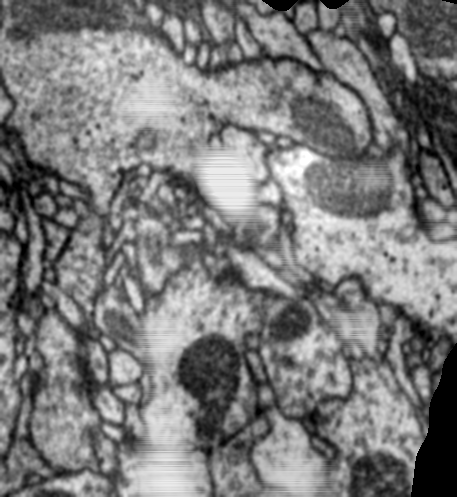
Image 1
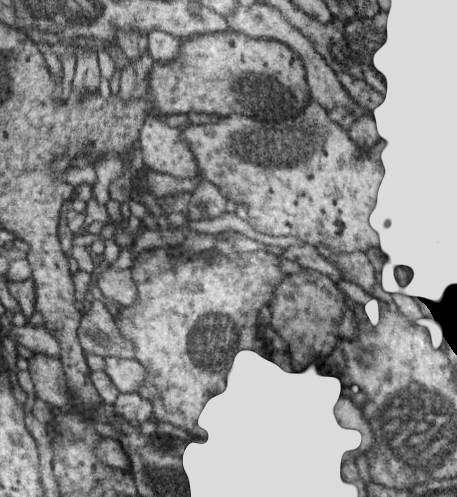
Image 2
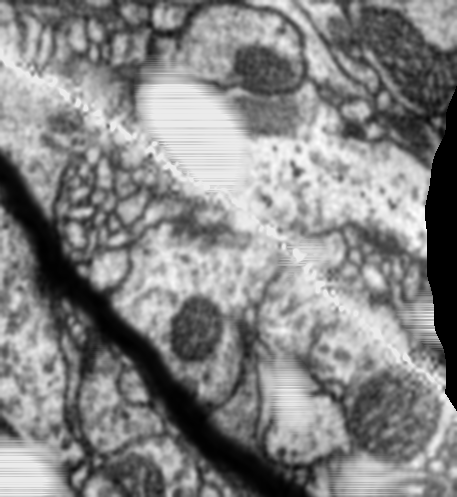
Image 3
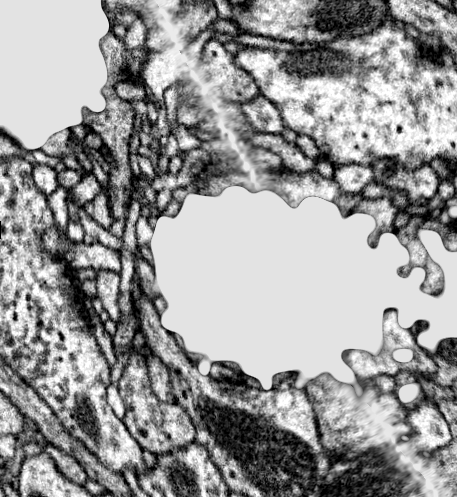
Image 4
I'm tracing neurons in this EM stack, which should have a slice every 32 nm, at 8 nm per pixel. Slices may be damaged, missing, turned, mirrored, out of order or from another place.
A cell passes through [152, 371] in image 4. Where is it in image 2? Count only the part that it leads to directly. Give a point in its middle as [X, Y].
[110, 452]

